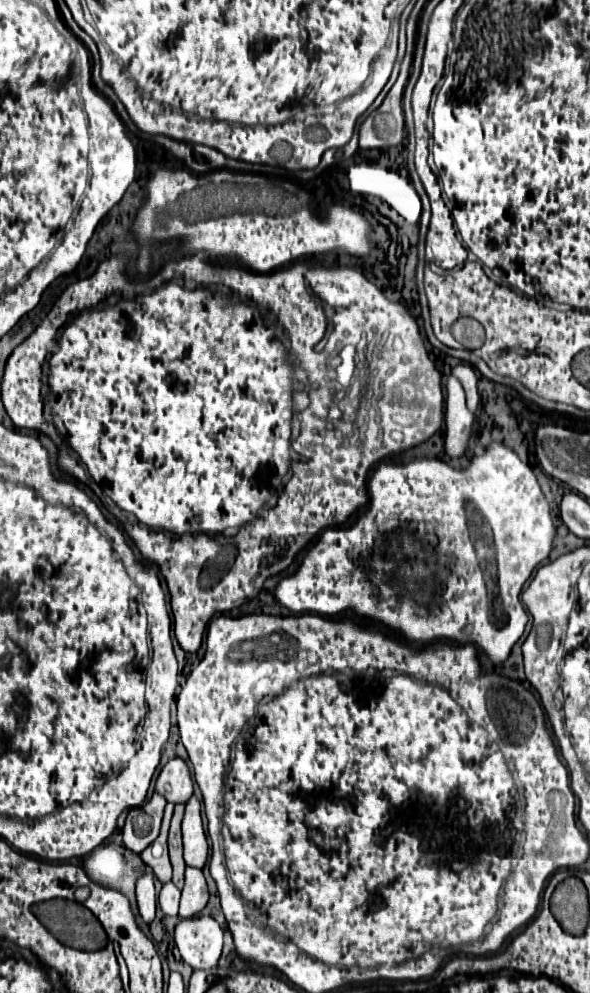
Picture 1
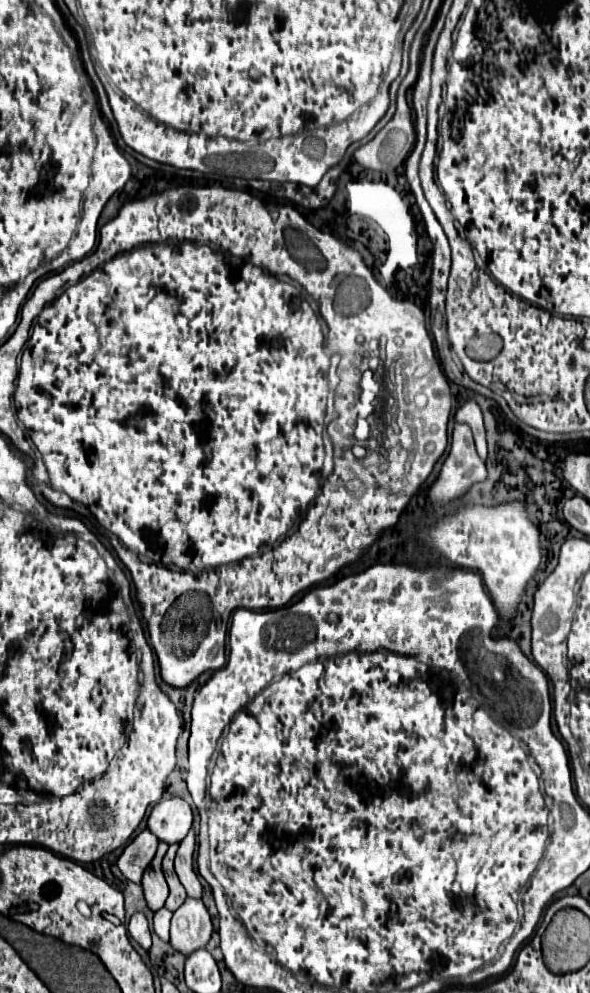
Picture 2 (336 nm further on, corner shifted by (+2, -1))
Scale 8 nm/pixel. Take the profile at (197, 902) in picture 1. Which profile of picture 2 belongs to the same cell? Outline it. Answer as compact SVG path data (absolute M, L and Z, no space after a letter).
M186 898L172 916L170 944L182 954L192 954L194 950L206 946L210 934L212 920L204 902L200 898Z

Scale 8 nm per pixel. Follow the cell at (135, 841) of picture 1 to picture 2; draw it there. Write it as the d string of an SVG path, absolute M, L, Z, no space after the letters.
M144 828L122 852L122 856L118 858L118 868L120 872L132 880L132 882L140 882L144 870L148 868L148 864L152 862L154 854L156 854L156 846L158 846L158 838Z

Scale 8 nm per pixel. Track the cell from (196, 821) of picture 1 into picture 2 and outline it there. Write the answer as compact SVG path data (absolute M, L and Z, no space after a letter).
M192 828L188 832L188 836L180 842L174 866L176 866L176 874L178 874L180 882L184 884L188 896L200 898L202 896L202 886L200 886L198 874L194 870L194 850L196 850L196 832Z

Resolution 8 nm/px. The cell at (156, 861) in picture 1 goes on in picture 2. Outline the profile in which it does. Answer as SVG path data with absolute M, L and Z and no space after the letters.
M160 842L158 852L154 856L154 862L148 866L148 870L144 872L144 878L142 878L148 908L154 912L160 910L168 898L168 884L166 884L166 878L162 874L162 858L164 858L166 850L168 850L168 844Z

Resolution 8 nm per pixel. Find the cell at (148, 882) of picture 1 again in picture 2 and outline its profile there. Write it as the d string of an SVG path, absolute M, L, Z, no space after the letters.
M136 912L130 922L128 922L128 932L130 936L142 946L142 948L150 948L150 926L148 926L148 920L144 916L144 912Z

